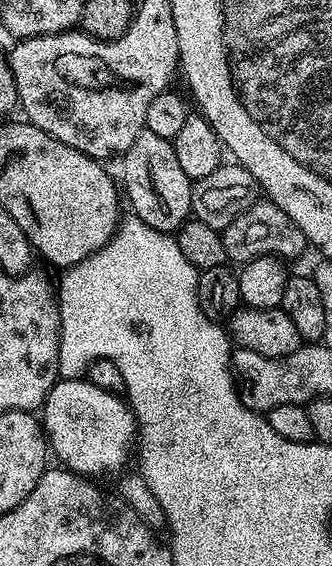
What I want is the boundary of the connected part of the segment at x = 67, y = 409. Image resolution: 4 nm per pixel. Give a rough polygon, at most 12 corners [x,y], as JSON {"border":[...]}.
{"border":[[62,379],[43,404],[48,446],[78,475],[125,463],[126,400]]}

